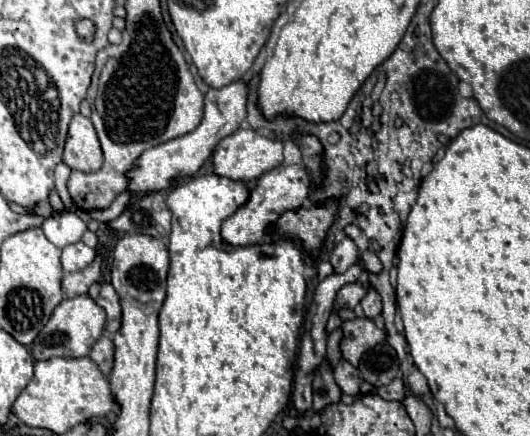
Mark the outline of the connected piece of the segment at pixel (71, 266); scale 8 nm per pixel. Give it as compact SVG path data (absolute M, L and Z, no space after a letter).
M75 242L63 248L63 256L61 256L61 264L65 272L77 272L87 268L91 262L95 260L95 248L85 246L83 242Z

